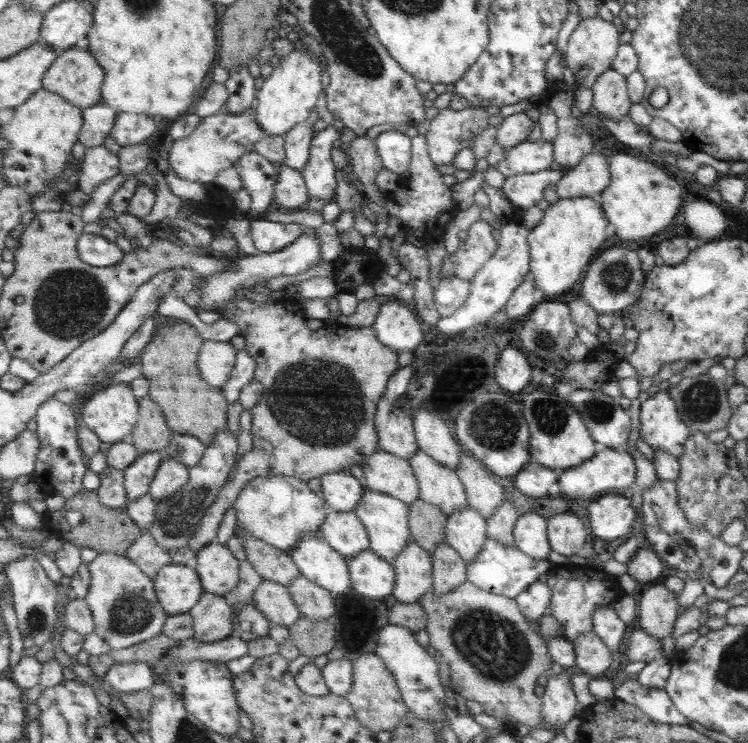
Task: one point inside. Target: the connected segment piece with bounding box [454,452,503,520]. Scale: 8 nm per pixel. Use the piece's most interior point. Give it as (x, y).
(483, 495)

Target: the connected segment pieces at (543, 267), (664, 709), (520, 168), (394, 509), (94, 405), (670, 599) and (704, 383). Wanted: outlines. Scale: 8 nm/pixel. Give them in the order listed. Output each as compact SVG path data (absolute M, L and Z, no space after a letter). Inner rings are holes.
M591 197L558 198L543 211L543 218L527 234L528 278L545 296L557 296L581 280L588 264L600 252L608 225L600 206Z
M626 678L614 688L614 698L635 706L653 722L687 725L687 720L675 710L663 689L648 689Z
M540 138L534 142L525 140L512 146L511 149L504 150L503 159L499 160L495 167L503 176L513 176L519 173L537 172L553 166L555 166L555 163L551 155L551 142L545 142L545 140Z
M366 482L364 483L364 496L364 500L361 501L355 512L368 530L372 542L370 549L381 555L381 558L384 558L387 562L393 563L403 552L403 549L407 548L408 542L413 540L409 523L410 506L400 498L370 489Z
M125 382L111 383L91 395L82 410L82 422L85 426L91 428L103 442L110 445L131 440L139 416L140 401L135 398L129 383Z
M660 582L652 583L640 593L637 602L637 624L649 636L660 640L671 634L677 614L678 594L669 591Z
M707 373L682 378L677 384L668 387L665 392L674 402L677 416L684 421L691 433L694 432L713 432L724 428L730 419L732 406L726 399L726 389L728 382L714 380Z

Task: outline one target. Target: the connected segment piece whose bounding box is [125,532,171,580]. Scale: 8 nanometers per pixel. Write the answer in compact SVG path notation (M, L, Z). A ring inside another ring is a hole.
M145 532L131 544L125 555L154 580L161 568L171 564L171 556L149 532Z

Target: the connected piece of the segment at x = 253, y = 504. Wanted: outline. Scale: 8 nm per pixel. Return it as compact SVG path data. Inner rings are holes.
M267 475L254 478L245 485L235 502L235 509L237 509L238 518L237 533L253 533L255 538L268 542L290 554L311 533L322 536L323 527L321 526L323 526L331 508L321 494L311 490L308 481L295 476Z

